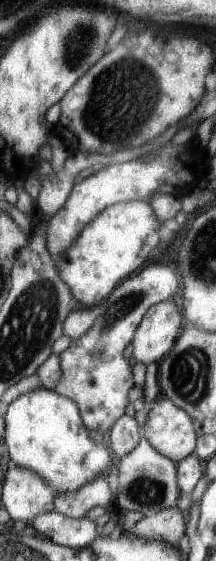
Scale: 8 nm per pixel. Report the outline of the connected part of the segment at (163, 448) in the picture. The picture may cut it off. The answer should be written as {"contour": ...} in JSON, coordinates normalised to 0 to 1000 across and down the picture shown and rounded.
{"contour":[[[773,708],[690,731],[662,772],[718,804],[815,827],[903,806],[912,775],[884,742]]]}

